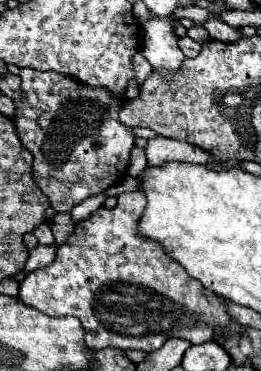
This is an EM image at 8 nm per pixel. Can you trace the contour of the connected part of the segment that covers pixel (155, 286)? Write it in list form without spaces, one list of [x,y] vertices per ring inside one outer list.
[[[142,190],[124,192],[118,196],[116,208],[98,208],[90,218],[76,224],[72,236],[58,246],[56,260],[40,270],[30,272],[20,284],[20,300],[48,316],[76,316],[84,326],[84,340],[90,350],[102,350],[108,346],[120,350],[158,350],[168,338],[186,338],[192,344],[204,344],[222,332],[242,332],[244,326],[234,322],[220,298],[202,288],[164,248],[162,244],[144,238],[138,232],[138,222],[146,206],[146,196]]]

